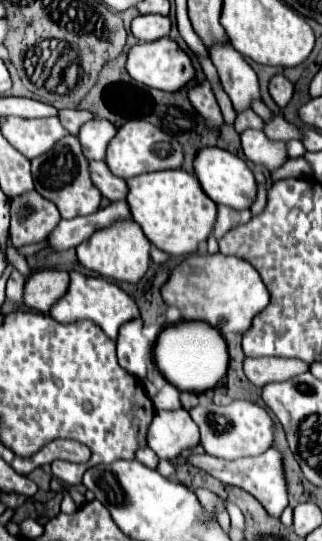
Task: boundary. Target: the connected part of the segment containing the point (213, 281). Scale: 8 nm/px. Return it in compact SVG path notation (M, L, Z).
M191 255L181 265L177 265L169 281L161 289L161 297L167 305L175 305L185 321L205 321L217 331L231 329L231 333L249 331L255 315L259 315L269 305L269 291L247 261L237 257L217 255Z

